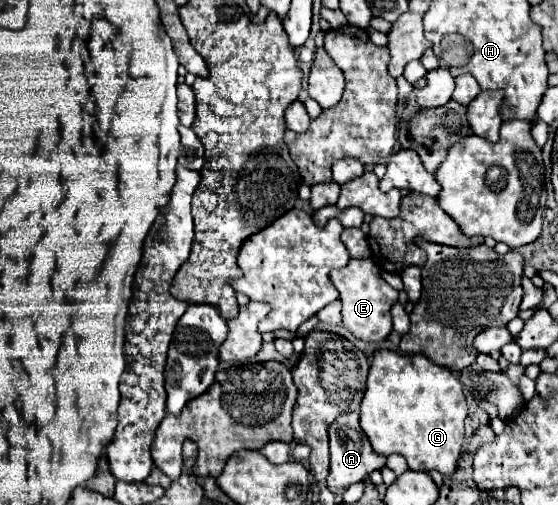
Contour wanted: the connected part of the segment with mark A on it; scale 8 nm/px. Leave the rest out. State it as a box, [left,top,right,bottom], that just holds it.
[327,412,385,488]

